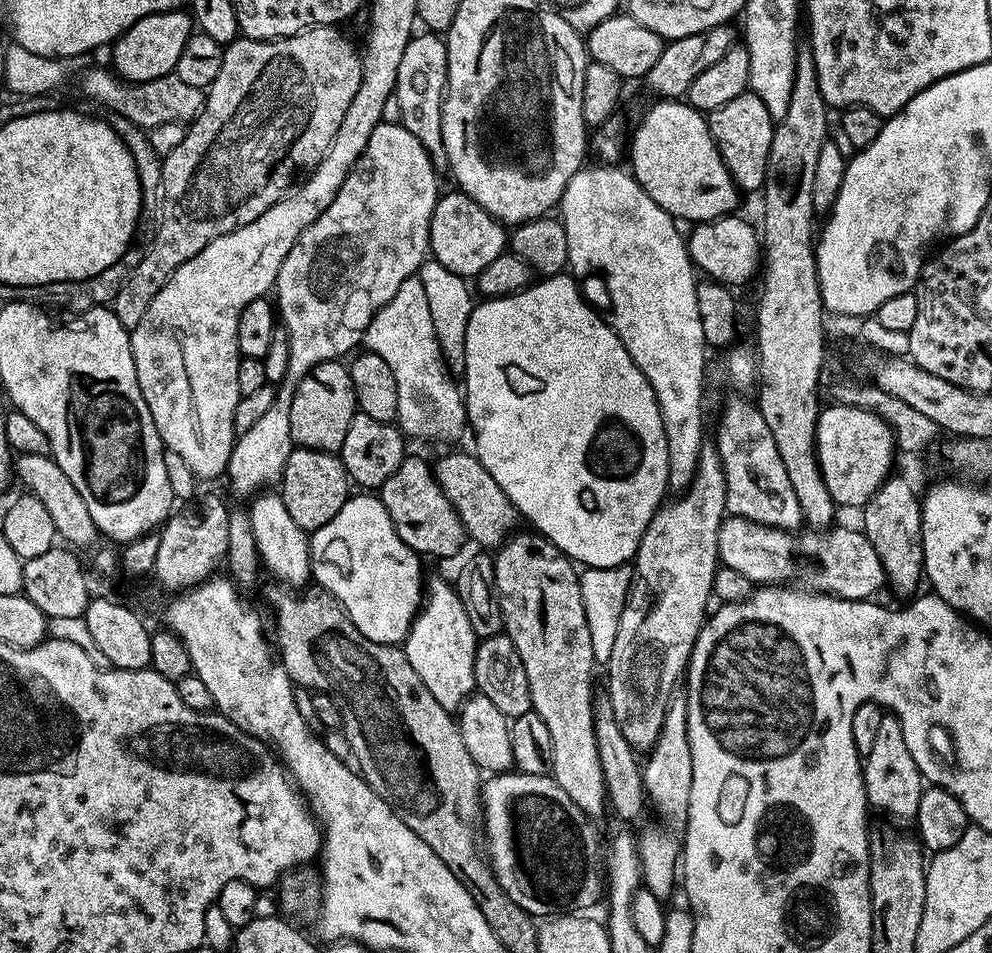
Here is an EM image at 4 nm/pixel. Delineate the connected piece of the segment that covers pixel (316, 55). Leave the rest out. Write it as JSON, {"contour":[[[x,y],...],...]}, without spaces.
{"contour":[[[317,26],[278,40],[237,38],[225,47],[222,70],[206,89],[203,108],[187,125],[181,144],[163,157],[162,199],[152,245],[143,249],[138,266],[130,270],[114,301],[116,317],[124,328],[131,330],[142,322],[142,314],[150,310],[150,302],[182,262],[194,258],[214,238],[254,222],[258,214],[288,195],[298,178],[322,162],[322,154],[334,142],[338,125],[362,82],[361,53],[340,30],[336,26]]]}

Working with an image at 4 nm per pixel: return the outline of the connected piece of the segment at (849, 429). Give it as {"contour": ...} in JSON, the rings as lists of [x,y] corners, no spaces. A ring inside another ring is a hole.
{"contour":[[[832,402],[829,408],[828,405],[821,407],[820,417],[816,423],[816,461],[820,463],[826,490],[830,490],[833,502],[841,509],[863,509],[866,501],[884,485],[893,471],[892,455],[897,455],[897,452],[896,440],[892,437],[892,427],[878,414],[839,402]]]}

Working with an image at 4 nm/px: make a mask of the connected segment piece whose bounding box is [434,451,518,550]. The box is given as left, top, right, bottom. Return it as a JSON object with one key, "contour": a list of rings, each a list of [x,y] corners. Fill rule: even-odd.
{"contour":[[[471,451],[446,453],[440,461],[435,461],[434,471],[440,489],[458,514],[469,541],[477,540],[484,547],[481,549],[495,550],[513,535],[517,527],[516,520],[518,521],[516,507],[510,498],[506,498],[502,486],[490,478],[488,471],[480,464],[480,459]]]}

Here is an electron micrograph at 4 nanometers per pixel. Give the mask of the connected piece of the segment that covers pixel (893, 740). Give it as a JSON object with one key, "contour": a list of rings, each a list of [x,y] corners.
{"contour":[[[891,712],[884,714],[873,741],[873,749],[864,758],[862,767],[869,805],[896,818],[911,821],[917,812],[918,802],[921,801],[924,789],[923,773],[918,770],[913,755],[907,749],[905,732],[900,720]]]}

